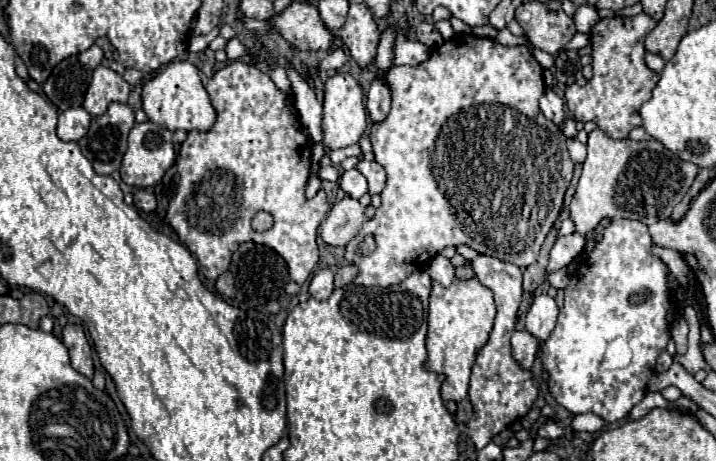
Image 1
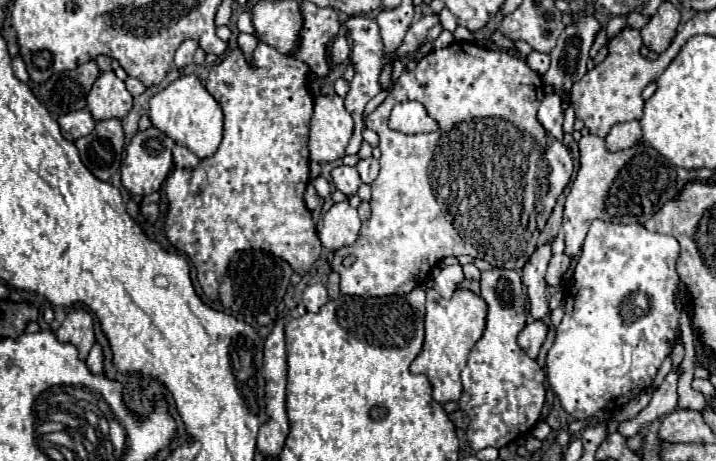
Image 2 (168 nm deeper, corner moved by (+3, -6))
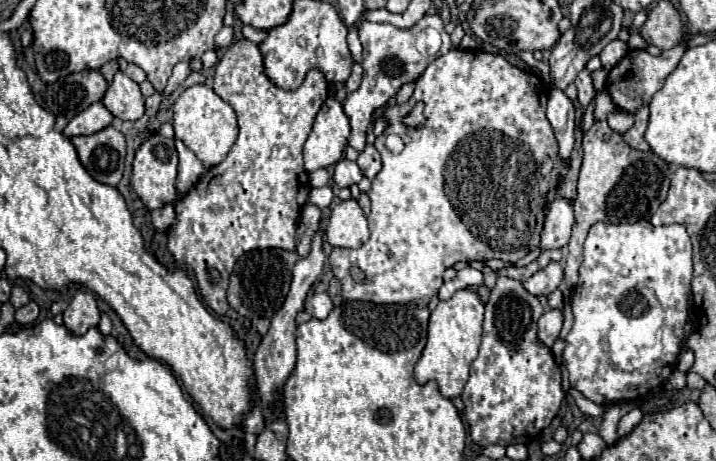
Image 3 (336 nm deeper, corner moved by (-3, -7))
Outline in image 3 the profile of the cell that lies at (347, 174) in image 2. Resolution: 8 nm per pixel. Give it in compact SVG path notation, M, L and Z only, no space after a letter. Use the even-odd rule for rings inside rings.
M341 159L341 161L335 165L333 181L335 181L337 187L351 187L351 185L357 185L361 179L363 179L363 173L361 173L361 169L357 167L357 163L347 161L347 159Z

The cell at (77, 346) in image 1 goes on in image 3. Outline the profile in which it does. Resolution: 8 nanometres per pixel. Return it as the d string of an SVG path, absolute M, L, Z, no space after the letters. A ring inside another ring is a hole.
M77 291L73 301L69 303L69 307L63 313L63 321L65 321L65 327L73 335L83 335L87 329L97 327L99 325L99 309L97 309L95 297L91 293Z

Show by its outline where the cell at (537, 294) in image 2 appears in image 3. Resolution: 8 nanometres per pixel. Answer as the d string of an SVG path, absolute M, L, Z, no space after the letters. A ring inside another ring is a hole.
M557 197L551 203L551 209L545 219L545 229L541 233L541 245L539 245L541 253L551 249L563 249L569 243L573 223L575 223L573 203Z

